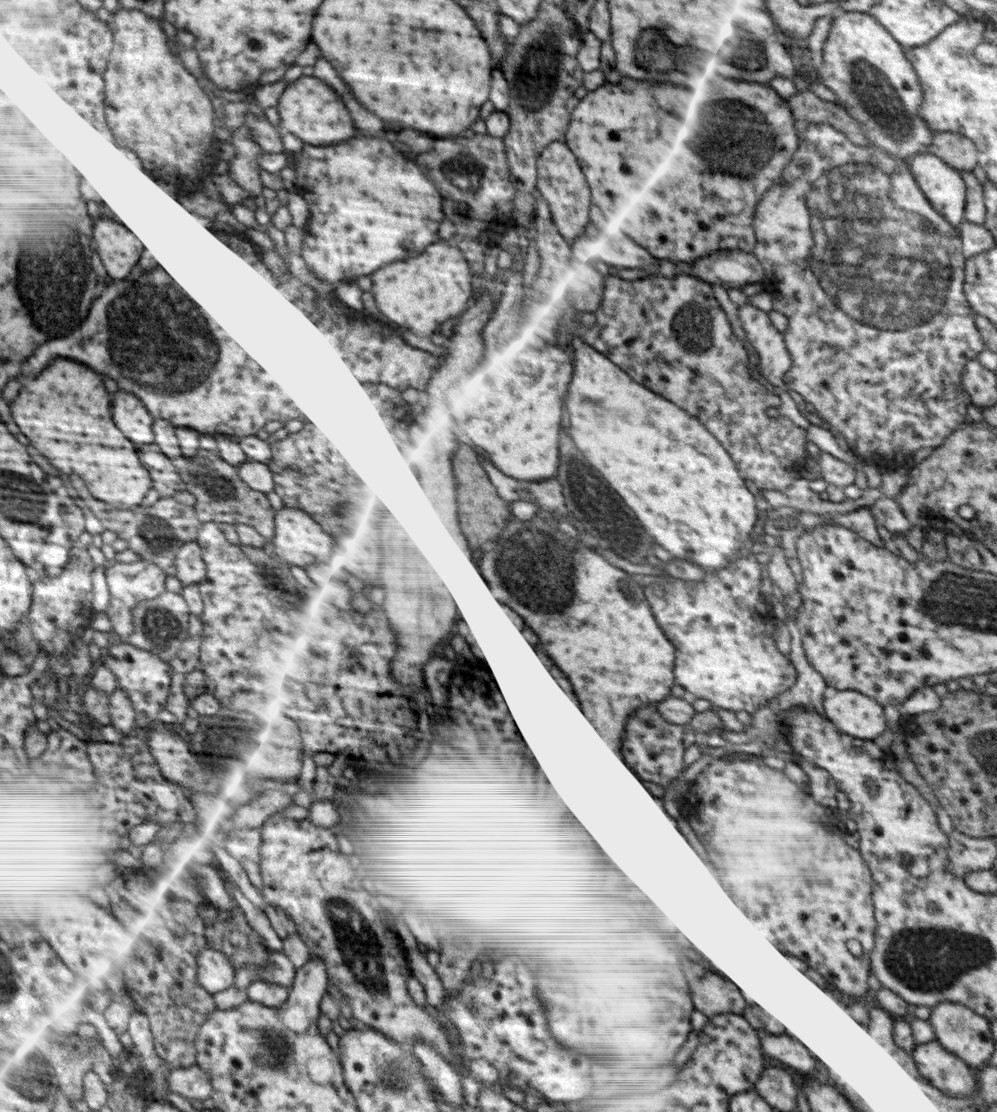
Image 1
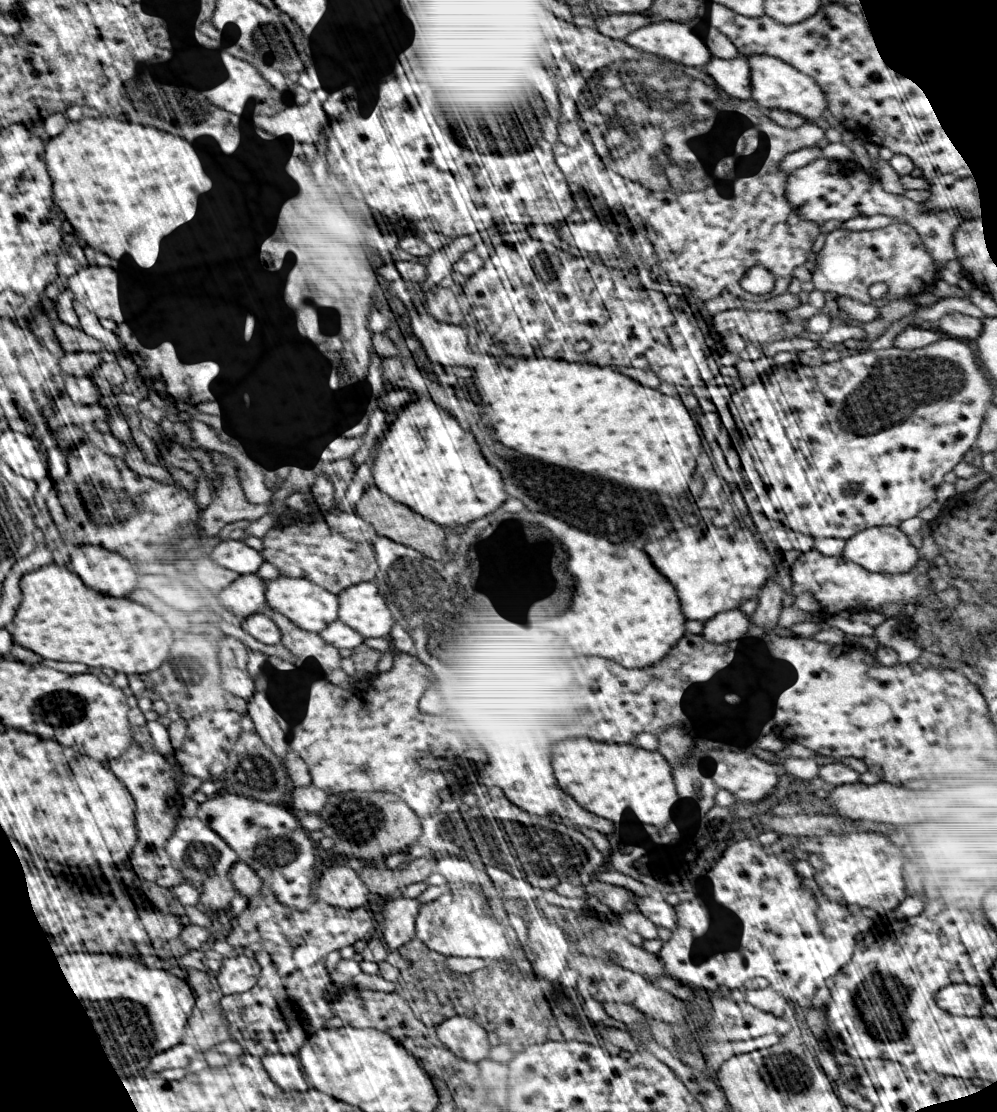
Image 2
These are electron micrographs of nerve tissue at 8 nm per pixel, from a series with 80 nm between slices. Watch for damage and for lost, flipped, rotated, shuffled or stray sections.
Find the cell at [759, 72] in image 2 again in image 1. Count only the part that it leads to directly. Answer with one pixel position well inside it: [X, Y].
[996, 285]

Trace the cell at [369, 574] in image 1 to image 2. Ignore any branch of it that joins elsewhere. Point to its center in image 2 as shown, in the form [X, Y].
[363, 608]

